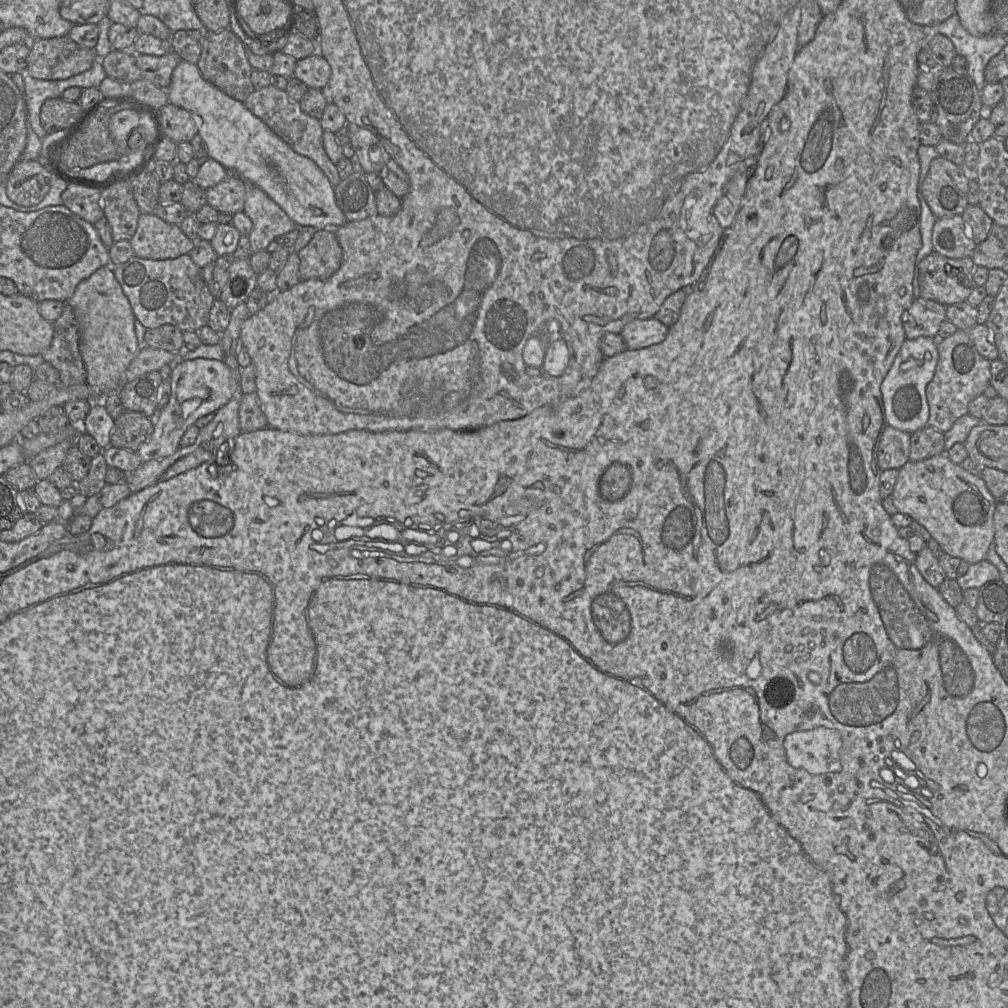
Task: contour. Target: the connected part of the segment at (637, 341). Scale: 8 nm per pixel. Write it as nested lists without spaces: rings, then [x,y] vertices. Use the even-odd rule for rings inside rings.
[[[655,317],[636,319],[627,323],[620,335],[630,350],[646,348],[663,341],[669,327]]]

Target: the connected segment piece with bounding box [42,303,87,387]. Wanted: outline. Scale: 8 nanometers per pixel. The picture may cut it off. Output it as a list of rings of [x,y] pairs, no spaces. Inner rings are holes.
[[[65,303],[62,314],[53,322],[54,334],[50,347],[42,354],[45,362],[53,365],[60,374],[59,385],[69,387],[86,383],[87,372],[80,353],[80,334],[72,307]]]

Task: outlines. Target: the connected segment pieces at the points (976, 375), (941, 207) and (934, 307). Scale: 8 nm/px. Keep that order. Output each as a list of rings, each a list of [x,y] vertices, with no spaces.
[[[957,330],[953,335],[938,339],[938,361],[935,373],[926,386],[926,398],[929,407],[928,424],[945,433],[957,419],[968,414],[972,400],[984,393],[990,384],[990,361],[975,348],[968,331]]]
[[[937,156],[930,163],[921,192],[937,219],[962,215],[967,208],[968,172],[952,161]]]
[[[917,296],[902,314],[906,338],[915,339],[921,336],[937,338],[940,325],[946,319],[946,307]]]

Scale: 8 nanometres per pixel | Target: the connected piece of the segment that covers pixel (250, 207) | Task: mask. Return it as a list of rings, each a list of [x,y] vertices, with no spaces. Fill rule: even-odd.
[[[245,181],[244,212],[253,223],[251,253],[267,250],[271,242],[298,227],[262,189]]]

